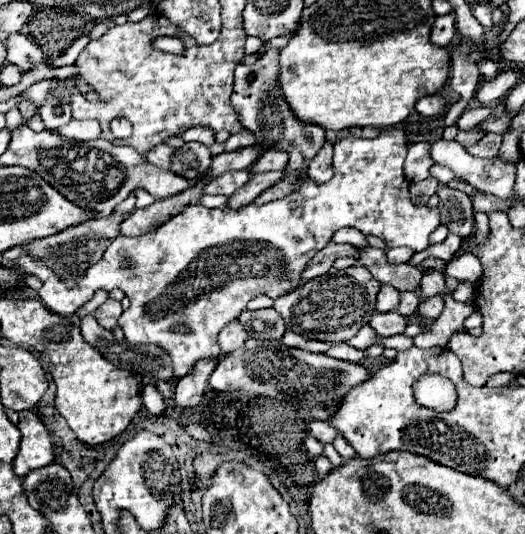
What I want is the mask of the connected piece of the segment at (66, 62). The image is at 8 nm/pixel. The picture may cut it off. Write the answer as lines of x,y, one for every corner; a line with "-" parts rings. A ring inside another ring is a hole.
84,35
79,37
71,46
60,56
58,57
52,64
52,68
58,68
63,66
71,66
77,60
79,54
83,51
83,49
90,42
90,37
88,35

